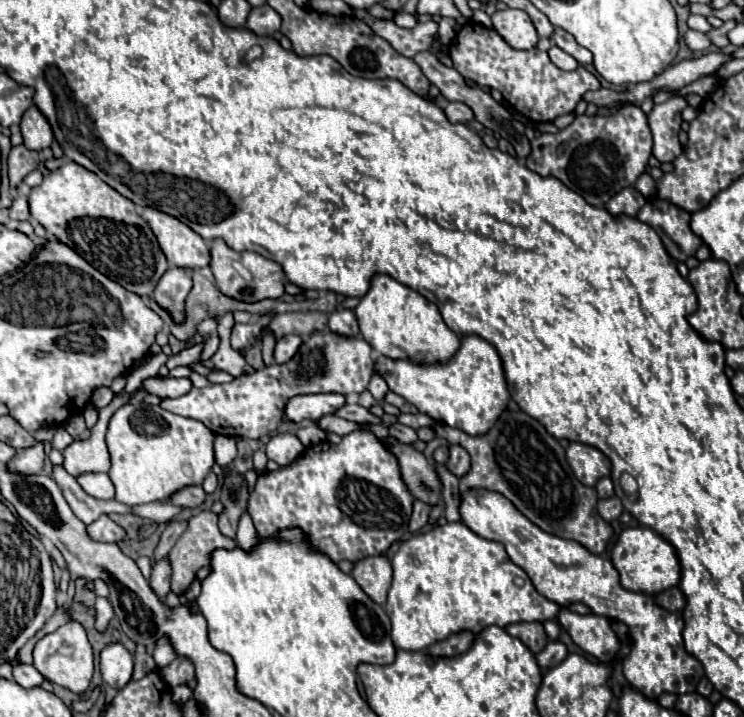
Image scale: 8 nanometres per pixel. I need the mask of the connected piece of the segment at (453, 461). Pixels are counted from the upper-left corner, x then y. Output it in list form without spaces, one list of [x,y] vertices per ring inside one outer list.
[[[450,445],[450,459],[448,459],[446,467],[456,477],[462,477],[464,473],[468,473],[468,469],[470,469],[470,455],[468,455],[468,451],[464,447],[460,447],[460,445]]]

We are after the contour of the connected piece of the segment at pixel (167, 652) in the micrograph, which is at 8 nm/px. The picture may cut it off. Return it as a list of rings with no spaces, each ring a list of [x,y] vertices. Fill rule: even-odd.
[[[162,637],[162,639],[156,643],[156,647],[154,647],[154,651],[152,651],[152,657],[154,657],[154,661],[156,661],[158,667],[164,667],[164,665],[168,665],[168,663],[172,663],[172,661],[176,659],[176,653],[174,653],[174,649],[170,647],[170,641],[168,641],[166,637]]]

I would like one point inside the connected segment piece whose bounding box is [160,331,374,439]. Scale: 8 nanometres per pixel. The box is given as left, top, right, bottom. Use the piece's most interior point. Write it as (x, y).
(251, 406)

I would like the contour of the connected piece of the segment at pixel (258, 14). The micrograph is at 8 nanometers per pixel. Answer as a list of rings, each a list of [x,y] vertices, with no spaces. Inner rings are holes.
[[[270,5],[254,7],[246,19],[246,27],[256,35],[272,35],[276,29],[280,29],[280,23],[280,15]]]

